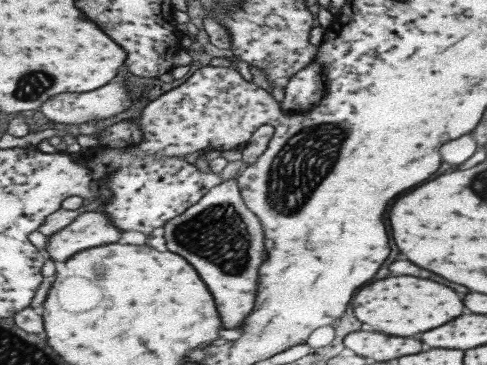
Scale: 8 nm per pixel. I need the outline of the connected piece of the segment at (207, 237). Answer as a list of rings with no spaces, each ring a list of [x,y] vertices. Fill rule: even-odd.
[[[239,174],[211,189],[203,199],[164,227],[168,249],[189,257],[217,297],[225,327],[237,329],[253,313],[259,291],[259,267],[269,259],[265,231],[257,214],[249,209],[237,181]]]

